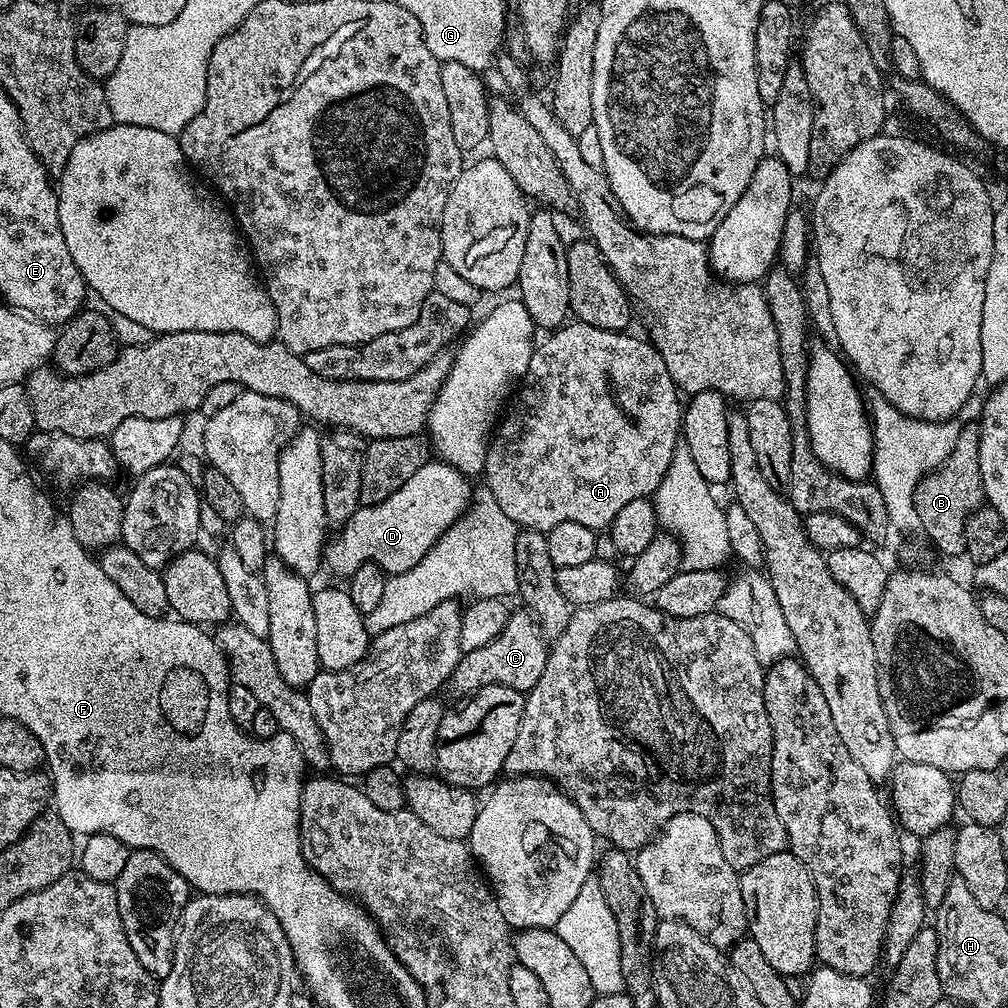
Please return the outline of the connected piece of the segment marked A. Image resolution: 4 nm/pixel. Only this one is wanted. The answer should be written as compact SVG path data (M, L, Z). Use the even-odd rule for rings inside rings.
M568 322L551 334L545 335L548 337L544 341L541 339L535 345L523 381L506 415L495 429L482 473L483 483L490 490L490 494L494 494L494 502L498 502L498 506L502 506L503 513L520 528L533 528L535 532L546 534L562 522L579 522L581 526L604 530L612 525L614 518L618 518L618 510L622 510L622 506L651 497L658 490L682 438L682 396L676 383L670 378L666 370L666 362L662 362L662 354L656 349L655 344L647 339L639 340L630 333L631 331L628 330L611 332L602 330L598 326Z

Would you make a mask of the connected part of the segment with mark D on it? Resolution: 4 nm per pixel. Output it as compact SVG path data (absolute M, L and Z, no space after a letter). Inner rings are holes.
M443 462L423 464L390 498L377 504L365 504L343 528L327 541L322 557L325 569L347 578L363 564L376 564L384 573L405 572L414 566L442 538L452 523L468 509L474 495L474 484L463 472Z

